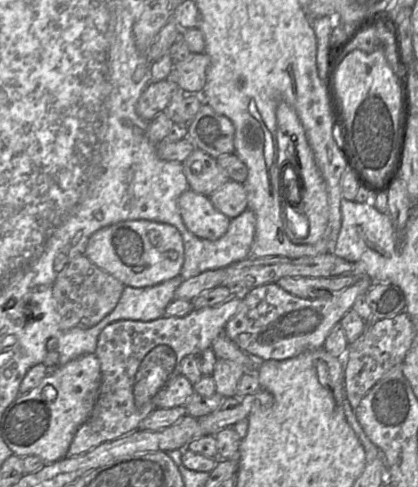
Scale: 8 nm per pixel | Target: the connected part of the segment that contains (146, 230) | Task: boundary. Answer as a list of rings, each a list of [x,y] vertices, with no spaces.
[[[126,220],[99,229],[89,238],[84,255],[124,286],[134,288],[154,286],[180,275],[185,258],[179,230],[149,220]]]

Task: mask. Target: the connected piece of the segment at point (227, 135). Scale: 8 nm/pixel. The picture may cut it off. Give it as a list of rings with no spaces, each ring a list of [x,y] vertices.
[[[203,102],[194,119],[187,124],[188,138],[195,148],[202,150],[214,159],[220,156],[235,154],[233,123],[225,116],[216,113],[213,108]]]

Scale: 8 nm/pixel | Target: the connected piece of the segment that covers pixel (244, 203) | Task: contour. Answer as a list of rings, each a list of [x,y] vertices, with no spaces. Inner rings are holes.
[[[228,180],[210,196],[213,206],[233,219],[248,208],[247,192],[243,184]]]

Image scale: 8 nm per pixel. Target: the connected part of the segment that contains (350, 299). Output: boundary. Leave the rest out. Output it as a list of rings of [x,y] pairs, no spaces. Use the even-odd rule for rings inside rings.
[[[363,276],[338,293],[315,299],[295,296],[276,282],[257,286],[242,294],[241,304],[226,323],[223,333],[243,352],[258,361],[286,360],[323,347],[333,326],[352,309],[357,296],[366,293],[371,285],[372,281]]]

